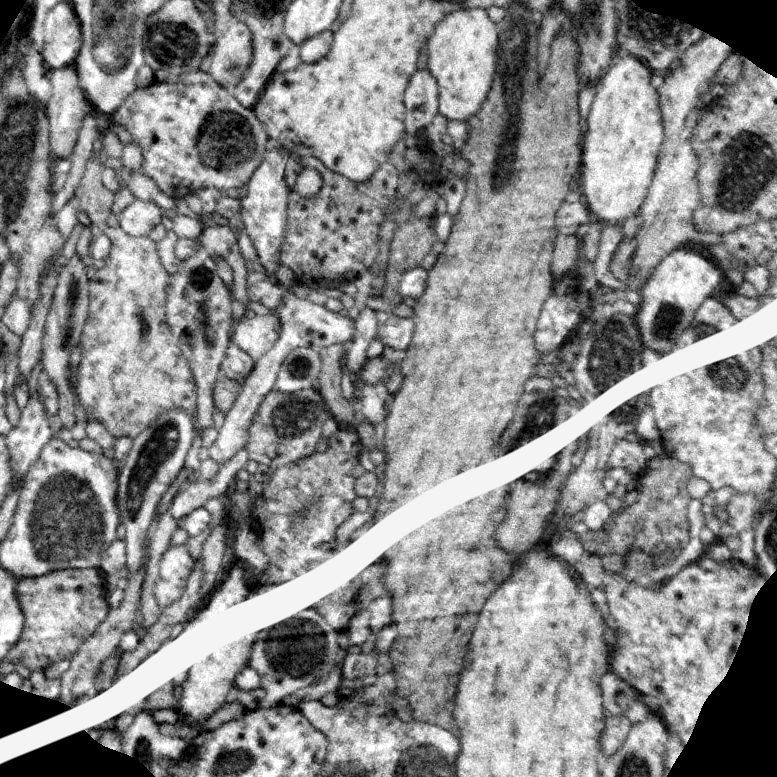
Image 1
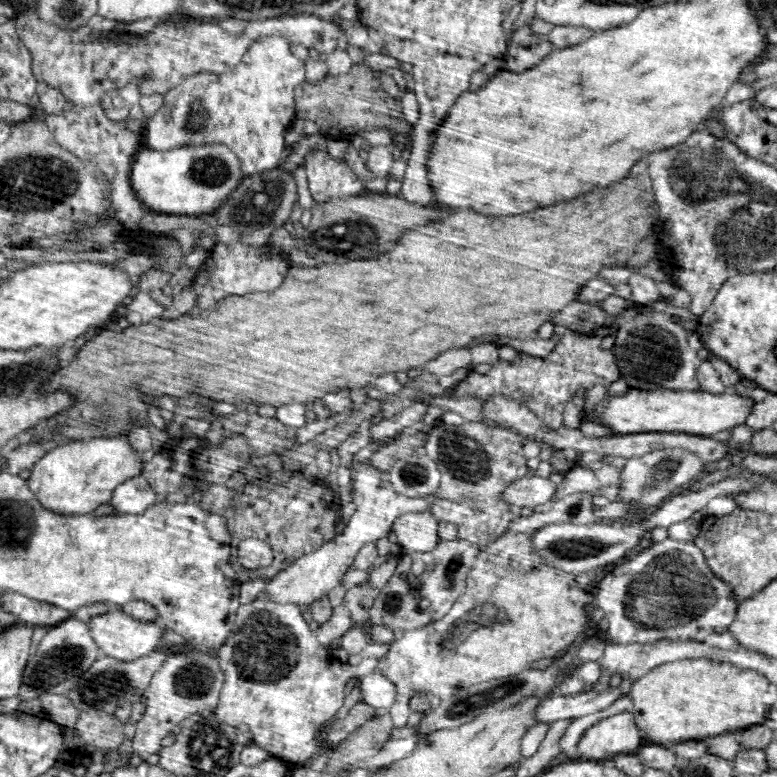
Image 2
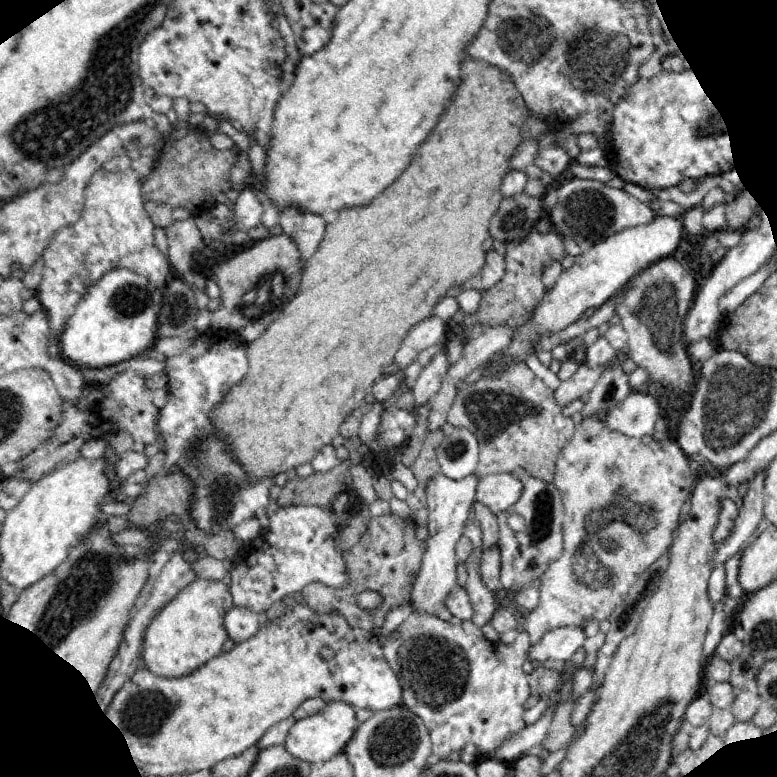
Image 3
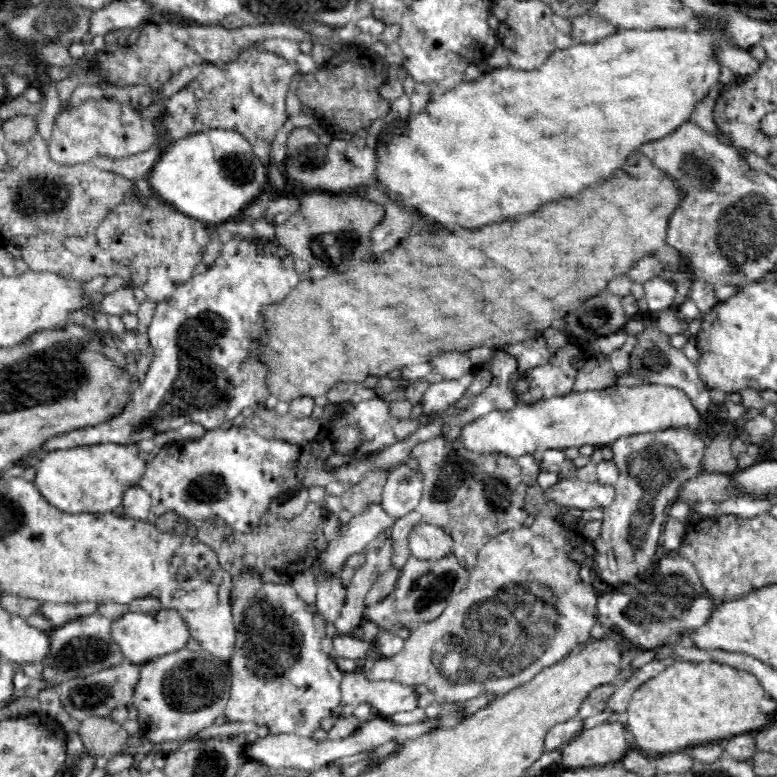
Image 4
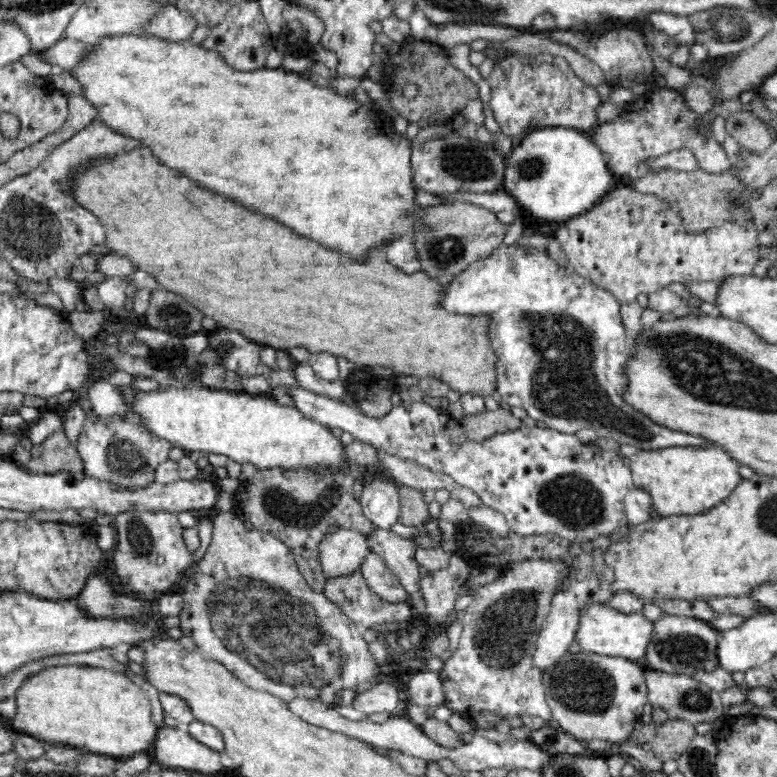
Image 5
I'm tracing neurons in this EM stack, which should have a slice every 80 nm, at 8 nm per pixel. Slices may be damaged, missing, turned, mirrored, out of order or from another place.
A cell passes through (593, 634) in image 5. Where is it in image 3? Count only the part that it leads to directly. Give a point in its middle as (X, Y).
(318, 739)

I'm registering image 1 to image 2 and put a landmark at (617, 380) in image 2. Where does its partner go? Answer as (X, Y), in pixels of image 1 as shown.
(273, 578)

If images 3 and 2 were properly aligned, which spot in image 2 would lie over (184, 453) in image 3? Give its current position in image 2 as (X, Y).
(183, 326)

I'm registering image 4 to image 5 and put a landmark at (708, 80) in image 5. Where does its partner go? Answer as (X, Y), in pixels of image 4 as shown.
(68, 80)

